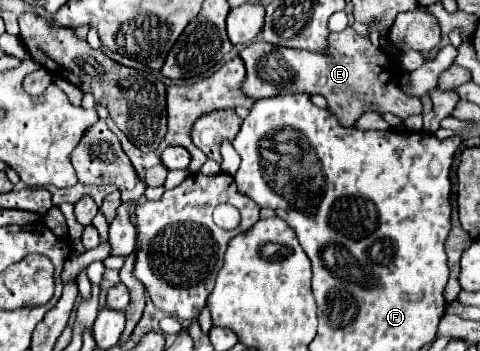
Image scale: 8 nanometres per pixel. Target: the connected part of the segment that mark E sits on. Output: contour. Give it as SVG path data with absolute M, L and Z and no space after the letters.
M351 27L327 37L325 53L307 49L287 49L265 41L249 43L241 53L247 69L245 93L253 99L273 97L279 93L319 93L327 99L327 107L341 125L351 127L365 111L393 113L399 119L421 115L421 101L409 97L399 85L399 67L387 59L385 53L373 47L365 37L359 37Z

